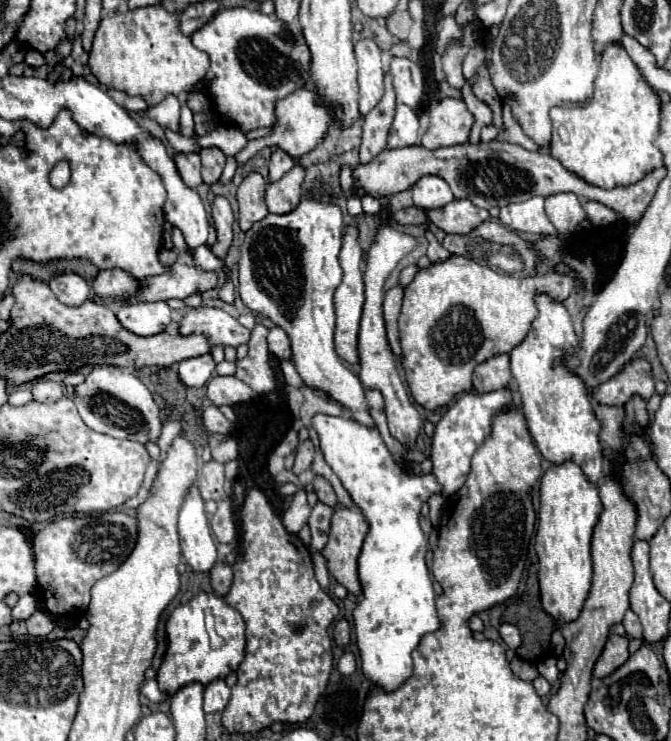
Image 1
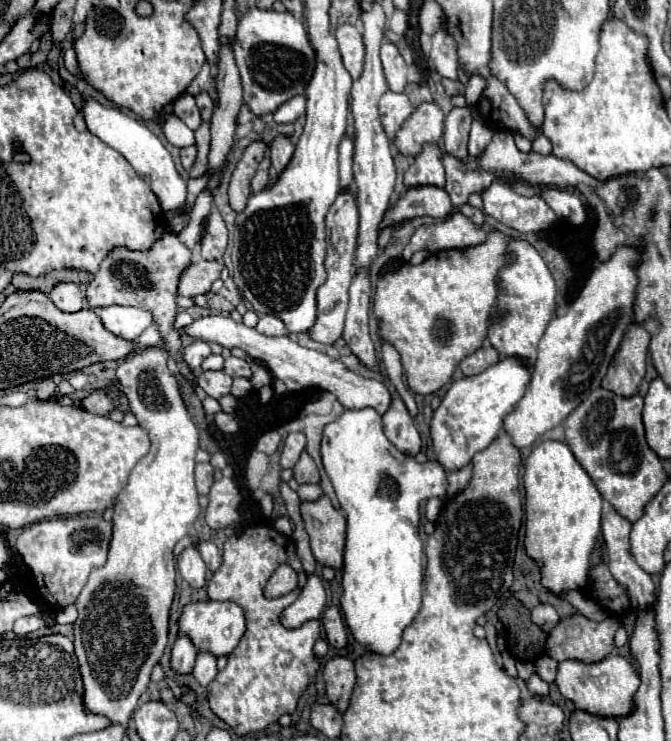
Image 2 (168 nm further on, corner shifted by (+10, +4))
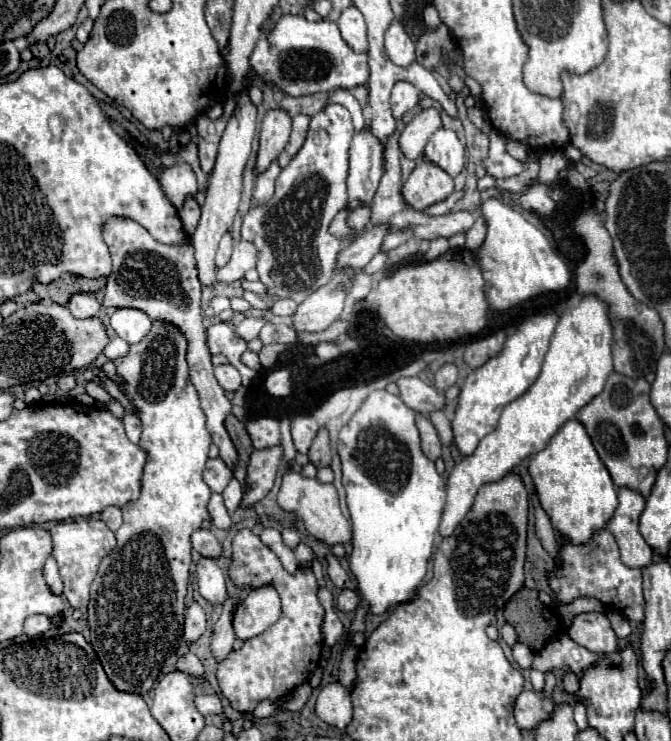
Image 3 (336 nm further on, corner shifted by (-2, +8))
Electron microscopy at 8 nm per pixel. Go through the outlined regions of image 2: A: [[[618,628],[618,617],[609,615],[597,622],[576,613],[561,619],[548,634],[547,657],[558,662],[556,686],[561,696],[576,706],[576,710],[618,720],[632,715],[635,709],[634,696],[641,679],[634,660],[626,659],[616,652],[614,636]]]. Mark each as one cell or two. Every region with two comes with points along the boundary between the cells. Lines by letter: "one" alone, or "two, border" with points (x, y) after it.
A: two, border (615, 651), (612, 651), (597, 662), (584, 663), (575, 659), (565, 659), (558, 662)

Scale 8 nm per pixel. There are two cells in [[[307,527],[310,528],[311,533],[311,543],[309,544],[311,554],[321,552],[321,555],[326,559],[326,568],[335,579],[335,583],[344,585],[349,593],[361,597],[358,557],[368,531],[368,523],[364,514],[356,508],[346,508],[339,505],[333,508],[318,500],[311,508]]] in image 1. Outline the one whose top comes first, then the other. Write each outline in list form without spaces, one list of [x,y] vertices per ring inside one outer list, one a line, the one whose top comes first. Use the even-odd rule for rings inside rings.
[[[318,500],[311,508],[310,517],[308,518],[307,527],[310,528],[311,543],[309,551],[311,554],[321,552],[327,542],[327,536],[330,531],[330,518],[335,508],[330,507]]]
[[[337,505],[330,518],[330,531],[326,545],[321,550],[321,555],[326,559],[326,568],[328,568],[329,574],[335,579],[335,583],[344,585],[349,593],[358,597],[361,597],[362,594],[358,578],[358,557],[367,531],[368,523],[361,511],[356,508],[346,508]]]

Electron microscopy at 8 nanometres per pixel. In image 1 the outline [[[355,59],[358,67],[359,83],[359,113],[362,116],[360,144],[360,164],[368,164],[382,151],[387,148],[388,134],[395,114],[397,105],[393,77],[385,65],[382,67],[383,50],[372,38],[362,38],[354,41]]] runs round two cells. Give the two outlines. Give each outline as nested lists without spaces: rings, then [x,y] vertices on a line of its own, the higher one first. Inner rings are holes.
[[[372,38],[354,41],[353,46],[358,67],[359,113],[363,117],[383,97],[383,80],[387,67],[385,61],[382,67],[382,56],[385,57],[385,53]]]
[[[388,69],[384,75],[384,92],[382,99],[371,111],[362,117],[360,144],[360,164],[368,164],[387,148],[388,134],[397,105],[393,77]]]

